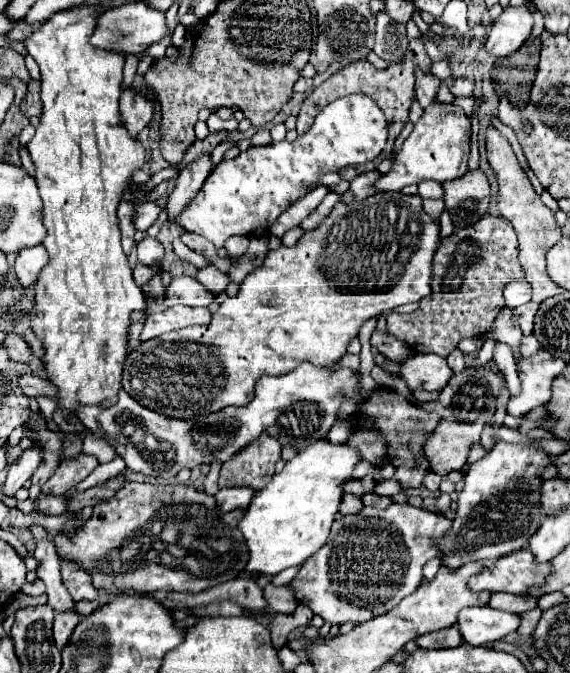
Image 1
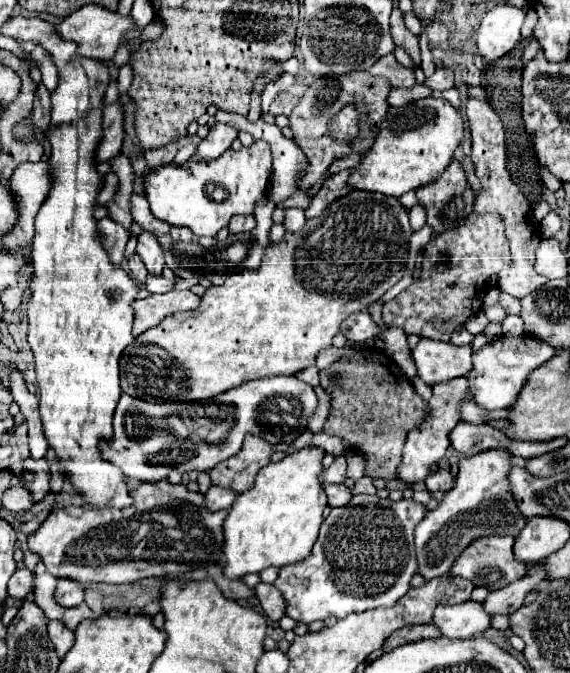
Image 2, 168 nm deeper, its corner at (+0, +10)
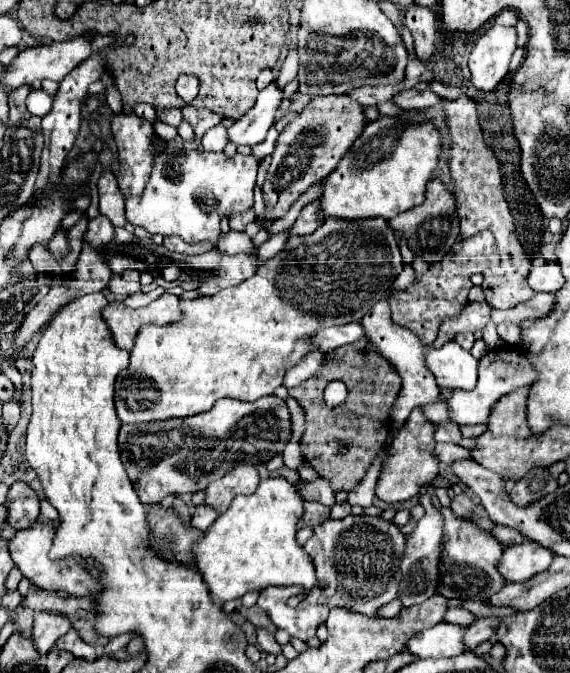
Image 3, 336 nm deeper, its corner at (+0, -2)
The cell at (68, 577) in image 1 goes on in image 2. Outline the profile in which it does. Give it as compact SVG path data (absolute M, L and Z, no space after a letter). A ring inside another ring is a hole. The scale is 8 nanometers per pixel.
M60 578L56 588L56 600L64 606L78 606L84 602L84 588L78 580Z

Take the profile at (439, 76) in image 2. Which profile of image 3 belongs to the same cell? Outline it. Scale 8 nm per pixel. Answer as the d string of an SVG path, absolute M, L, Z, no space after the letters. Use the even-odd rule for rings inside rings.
M406 88L406 90L398 92L398 94L394 94L394 96L392 96L392 102L394 102L398 108L410 112L410 110L424 110L424 108L430 108L430 106L438 104L438 102L440 102L440 96L436 96L436 94L430 92L430 90L420 92L420 90L416 90L416 88Z

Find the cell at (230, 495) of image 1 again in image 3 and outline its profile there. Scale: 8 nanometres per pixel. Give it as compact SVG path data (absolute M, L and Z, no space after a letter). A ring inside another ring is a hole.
M202 504L202 506L198 506L198 508L194 510L190 524L192 524L194 528L198 528L198 530L204 532L216 518L218 518L218 512L216 512L216 510L208 510L206 504Z

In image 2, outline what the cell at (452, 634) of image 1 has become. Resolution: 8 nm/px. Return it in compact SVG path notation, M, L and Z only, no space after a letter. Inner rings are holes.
M408 624L408 626L396 630L384 642L384 652L390 652L396 646L402 646L408 642L416 642L416 640L424 640L424 638L438 638L438 636L442 636L442 632L434 624Z

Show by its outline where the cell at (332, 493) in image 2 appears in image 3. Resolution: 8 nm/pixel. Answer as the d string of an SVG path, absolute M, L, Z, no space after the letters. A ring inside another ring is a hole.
M304 502L304 514L298 522L298 528L304 528L304 526L314 528L316 524L320 524L326 518L328 518L328 508L326 506L322 506L318 502Z

